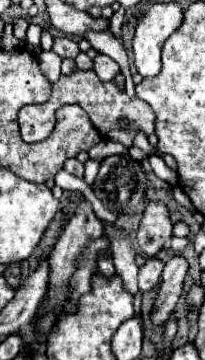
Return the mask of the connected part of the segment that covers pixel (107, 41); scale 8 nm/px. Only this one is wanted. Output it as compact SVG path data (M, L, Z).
M105 31L105 33L87 33L85 39L93 45L93 49L97 49L99 53L111 57L113 61L116 61L120 66L120 72L126 79L126 91L130 97L135 97L135 85L130 73L130 65L127 53L123 49L123 45L115 39L115 35L111 31Z

